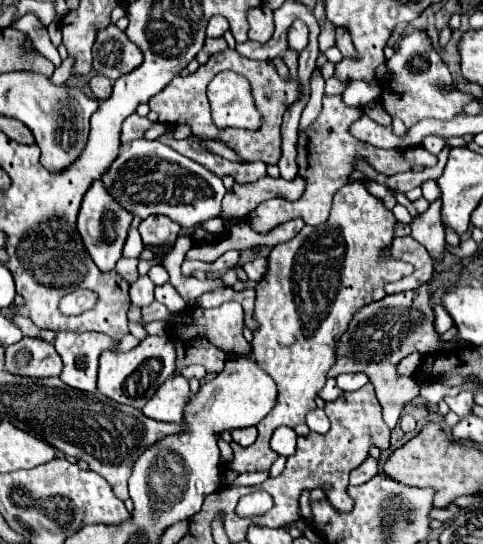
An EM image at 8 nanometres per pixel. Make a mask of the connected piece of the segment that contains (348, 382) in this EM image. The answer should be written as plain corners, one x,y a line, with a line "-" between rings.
349,373
349,375
337,377
337,385
339,385
341,391
355,391
355,389
361,389
367,383
369,383
369,379
363,373

